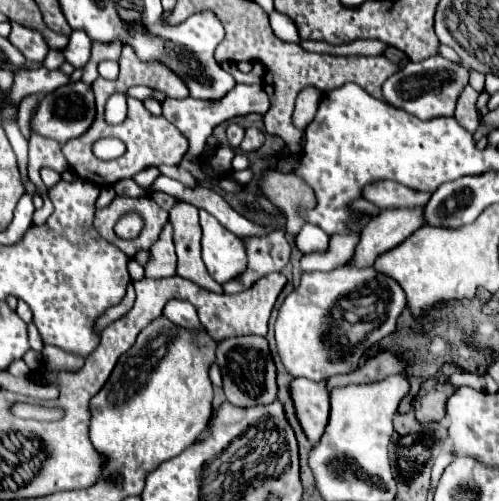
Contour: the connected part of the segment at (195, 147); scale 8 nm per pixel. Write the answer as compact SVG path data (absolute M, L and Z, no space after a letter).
M237 84L229 94L225 94L221 100L195 100L195 98L183 98L183 100L177 100L177 98L167 98L163 102L163 116L177 126L179 132L183 132L183 136L189 140L189 150L187 154L193 156L193 158L199 158L199 154L203 154L205 150L205 140L207 136L211 136L213 128L225 120L231 120L231 118L237 118L237 116L245 116L245 114L251 114L251 112L257 112L257 114L265 114L267 110L271 108L269 104L269 98L263 90L261 84Z

